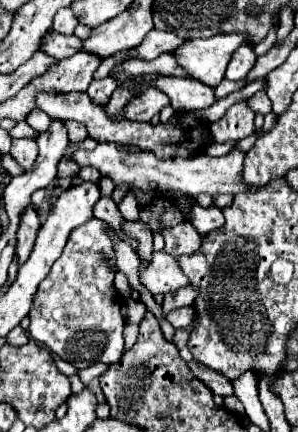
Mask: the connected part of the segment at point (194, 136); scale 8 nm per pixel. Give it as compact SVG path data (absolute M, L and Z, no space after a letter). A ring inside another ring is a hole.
M37 92L35 96L37 106L49 114L51 118L63 118L63 120L77 120L83 122L89 130L89 136L97 142L117 142L117 144L135 144L139 148L151 150L159 154L159 158L171 158L171 156L195 156L205 148L209 142L213 142L209 134L209 126L199 120L193 112L177 112L167 124L151 126L149 122L131 122L131 120L107 120L107 114L103 108L95 106L85 92Z

